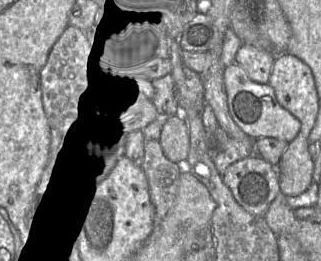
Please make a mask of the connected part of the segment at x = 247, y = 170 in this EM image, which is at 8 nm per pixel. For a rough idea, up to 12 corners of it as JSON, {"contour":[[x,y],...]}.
{"contour":[[257,154],[222,179],[236,202],[264,217],[280,192],[276,166]]}

